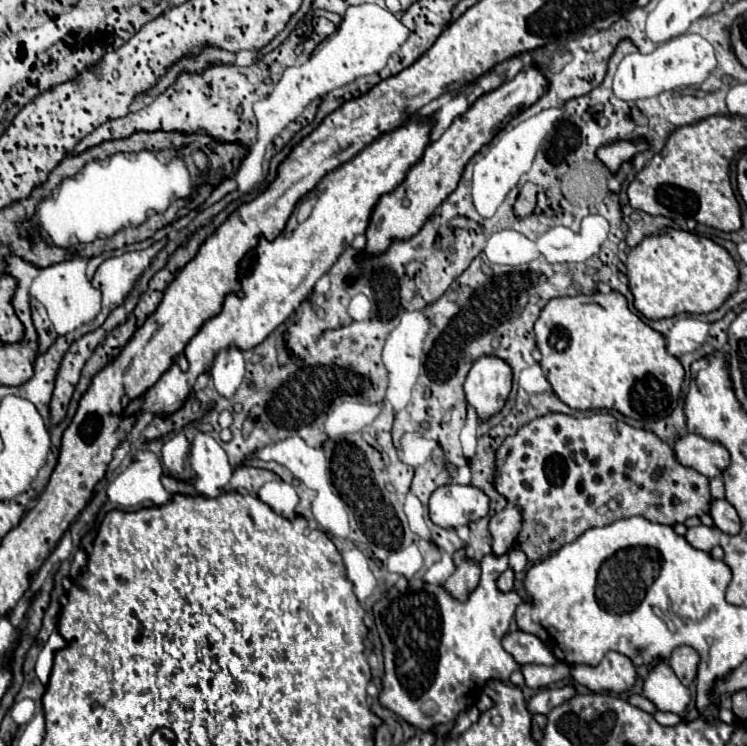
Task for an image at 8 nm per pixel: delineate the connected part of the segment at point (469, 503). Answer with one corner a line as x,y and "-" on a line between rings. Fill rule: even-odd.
443,485
429,499
431,521
443,529
467,525
489,511
489,497
473,485

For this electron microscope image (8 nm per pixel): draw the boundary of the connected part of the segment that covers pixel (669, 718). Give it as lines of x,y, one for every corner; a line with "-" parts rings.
657,710
653,716
659,724
666,727
675,726
681,721
681,718
677,714
659,710

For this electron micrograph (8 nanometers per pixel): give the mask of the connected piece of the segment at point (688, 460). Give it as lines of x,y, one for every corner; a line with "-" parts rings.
687,433
673,443
675,457
681,465
699,471
705,477
719,477
729,465
729,451
697,433

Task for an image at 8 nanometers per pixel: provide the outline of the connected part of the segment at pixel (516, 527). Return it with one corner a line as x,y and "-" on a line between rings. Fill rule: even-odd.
507,505
501,513
495,513
489,521
489,533
493,537
493,555
505,555
517,533
521,531
521,511
519,507

